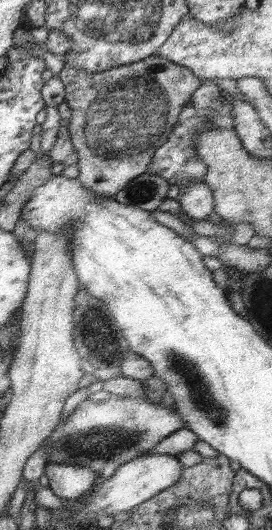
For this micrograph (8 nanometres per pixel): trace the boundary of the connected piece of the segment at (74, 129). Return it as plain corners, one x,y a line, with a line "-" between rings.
158,55
104,72
91,73
83,68
64,66
58,75
64,85
64,101
72,109
67,129
78,155
77,179
99,199
113,199
121,189
125,189
133,180
148,171
157,149
168,142
169,135
176,128
184,108
191,102
193,92
200,87
202,80
188,66
177,65
176,62

